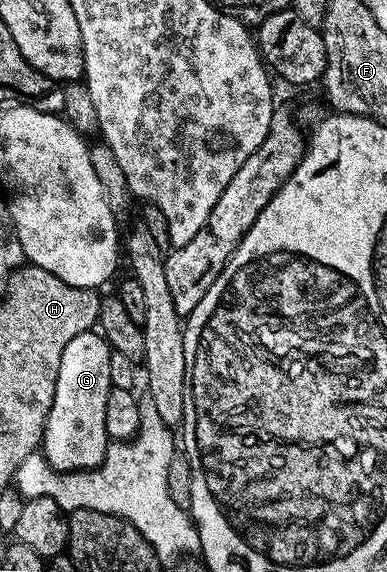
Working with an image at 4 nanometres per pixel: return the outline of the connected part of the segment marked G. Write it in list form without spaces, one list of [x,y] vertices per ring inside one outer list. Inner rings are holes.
[[[95,331],[77,335],[65,347],[65,355],[61,355],[61,367],[57,371],[57,391],[53,391],[53,407],[47,412],[47,422],[43,427],[41,452],[48,464],[60,473],[77,473],[98,469],[107,454],[109,438],[105,427],[105,399],[113,387],[109,375],[109,359],[112,348],[107,340]]]

